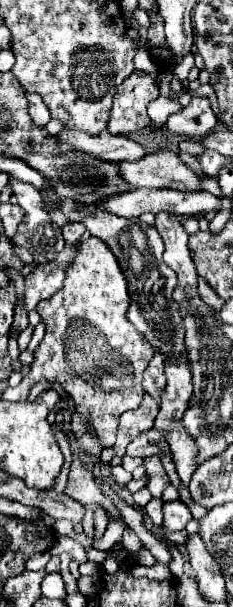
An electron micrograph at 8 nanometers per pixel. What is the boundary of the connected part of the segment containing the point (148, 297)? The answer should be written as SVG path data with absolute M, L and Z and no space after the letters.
M71 199L61 203L61 211L71 221L81 221L91 235L99 237L117 257L119 267L127 279L127 289L131 297L131 305L127 309L127 319L135 325L135 329L151 343L155 351L161 351L165 361L171 357L189 357L185 349L185 325L183 315L179 311L179 303L173 301L173 289L177 285L177 273L171 271L163 261L163 241L159 231L153 225L143 223L141 219L123 219L111 213L95 211L97 205L77 205Z

